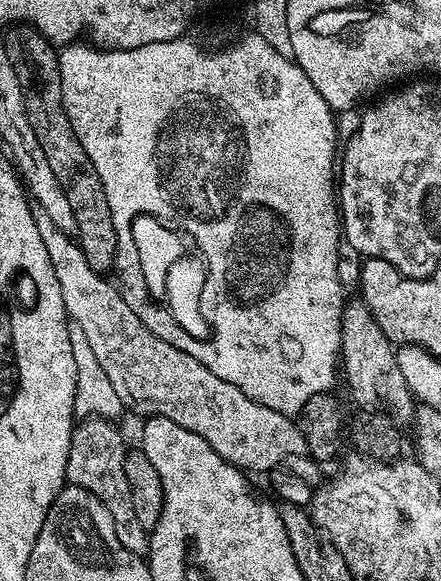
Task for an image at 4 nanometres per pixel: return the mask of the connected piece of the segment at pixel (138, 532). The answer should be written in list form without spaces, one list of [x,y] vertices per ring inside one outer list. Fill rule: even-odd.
[[[85,418],[75,424],[72,432],[72,444],[70,445],[70,457],[68,458],[67,482],[73,487],[81,487],[90,493],[94,493],[94,497],[98,497],[98,501],[102,501],[102,505],[106,505],[110,517],[114,517],[114,529],[118,533],[118,541],[122,541],[122,545],[126,545],[126,549],[130,549],[130,553],[144,557],[148,554],[150,531],[149,528],[139,523],[134,510],[134,496],[130,494],[130,481],[126,481],[128,451],[126,446],[124,447],[123,433],[115,426],[117,424],[113,420],[99,418]]]

